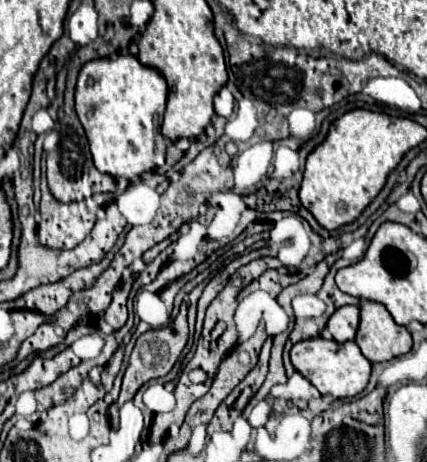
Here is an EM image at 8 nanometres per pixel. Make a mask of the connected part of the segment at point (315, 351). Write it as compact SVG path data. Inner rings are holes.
M311 338L297 342L291 348L291 362L321 394L329 394L333 398L351 398L365 390L371 376L371 362L361 354L355 342L339 344L335 340Z

